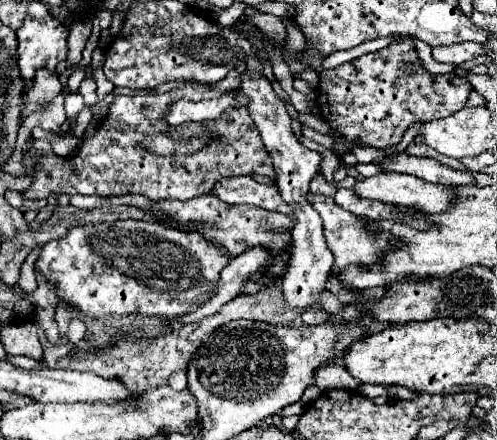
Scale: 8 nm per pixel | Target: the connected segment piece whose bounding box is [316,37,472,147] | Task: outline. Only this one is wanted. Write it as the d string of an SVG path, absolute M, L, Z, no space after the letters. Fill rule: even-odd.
M404 37L386 49L320 71L316 101L322 119L348 139L360 139L370 147L386 147L398 145L410 123L432 121L460 111L472 85L454 73L434 77L424 67L414 65L416 61L412 41Z

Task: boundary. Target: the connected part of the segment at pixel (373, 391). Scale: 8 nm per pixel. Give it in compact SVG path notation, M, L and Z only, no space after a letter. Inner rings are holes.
M361 383L358 390L361 394L363 394L364 396L370 399L373 399L377 396L387 396L388 395L387 386Z

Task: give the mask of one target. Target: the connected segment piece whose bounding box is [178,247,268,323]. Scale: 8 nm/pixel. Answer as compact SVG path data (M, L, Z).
M250 247L248 251L244 251L244 255L238 255L236 259L232 259L222 269L214 295L198 311L194 311L190 315L184 315L178 321L180 323L202 321L204 317L210 317L216 311L220 311L224 303L232 301L234 297L238 297L244 291L246 283L252 281L252 275L256 271L260 271L260 267L264 267L264 259L268 259L268 251L264 251L262 247Z

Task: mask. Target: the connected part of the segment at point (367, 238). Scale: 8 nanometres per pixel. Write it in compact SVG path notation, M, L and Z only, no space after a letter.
M306 195L308 201L314 205L314 209L320 213L322 221L324 221L324 237L328 243L328 249L334 253L334 265L332 265L332 275L328 279L336 279L342 287L346 287L344 281L340 281L338 275L342 275L342 271L348 265L360 265L360 267L372 267L376 261L380 261L388 251L402 247L402 241L396 239L392 233L388 231L376 231L370 229L368 223L364 219L358 219L356 215L344 211L342 207L336 207L332 197L324 197L324 195Z

